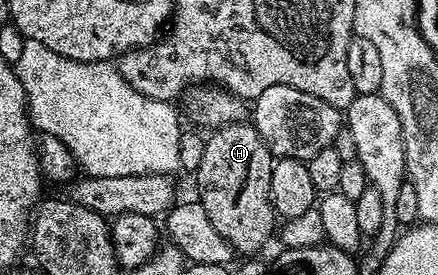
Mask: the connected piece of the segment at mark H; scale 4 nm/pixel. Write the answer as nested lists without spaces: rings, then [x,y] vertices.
[[[237,122],[234,124],[221,124],[215,129],[216,132],[211,137],[210,135],[205,139],[204,149],[202,150],[202,163],[199,164],[198,170],[194,173],[194,180],[200,183],[200,196],[198,196],[198,203],[206,210],[206,218],[210,218],[210,223],[214,226],[214,230],[218,230],[218,234],[222,234],[222,238],[226,238],[226,242],[230,242],[233,253],[240,254],[240,252],[248,252],[244,254],[256,254],[260,247],[267,242],[268,239],[273,239],[274,233],[278,228],[278,217],[272,199],[270,198],[270,174],[272,173],[272,165],[274,157],[272,151],[264,145],[262,138],[258,134],[258,130],[250,122]]]

